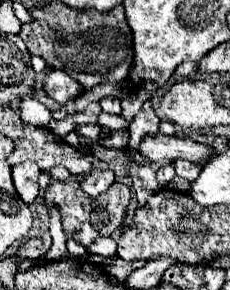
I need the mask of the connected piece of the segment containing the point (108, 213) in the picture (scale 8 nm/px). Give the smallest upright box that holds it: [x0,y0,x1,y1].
[43,178,131,246]

